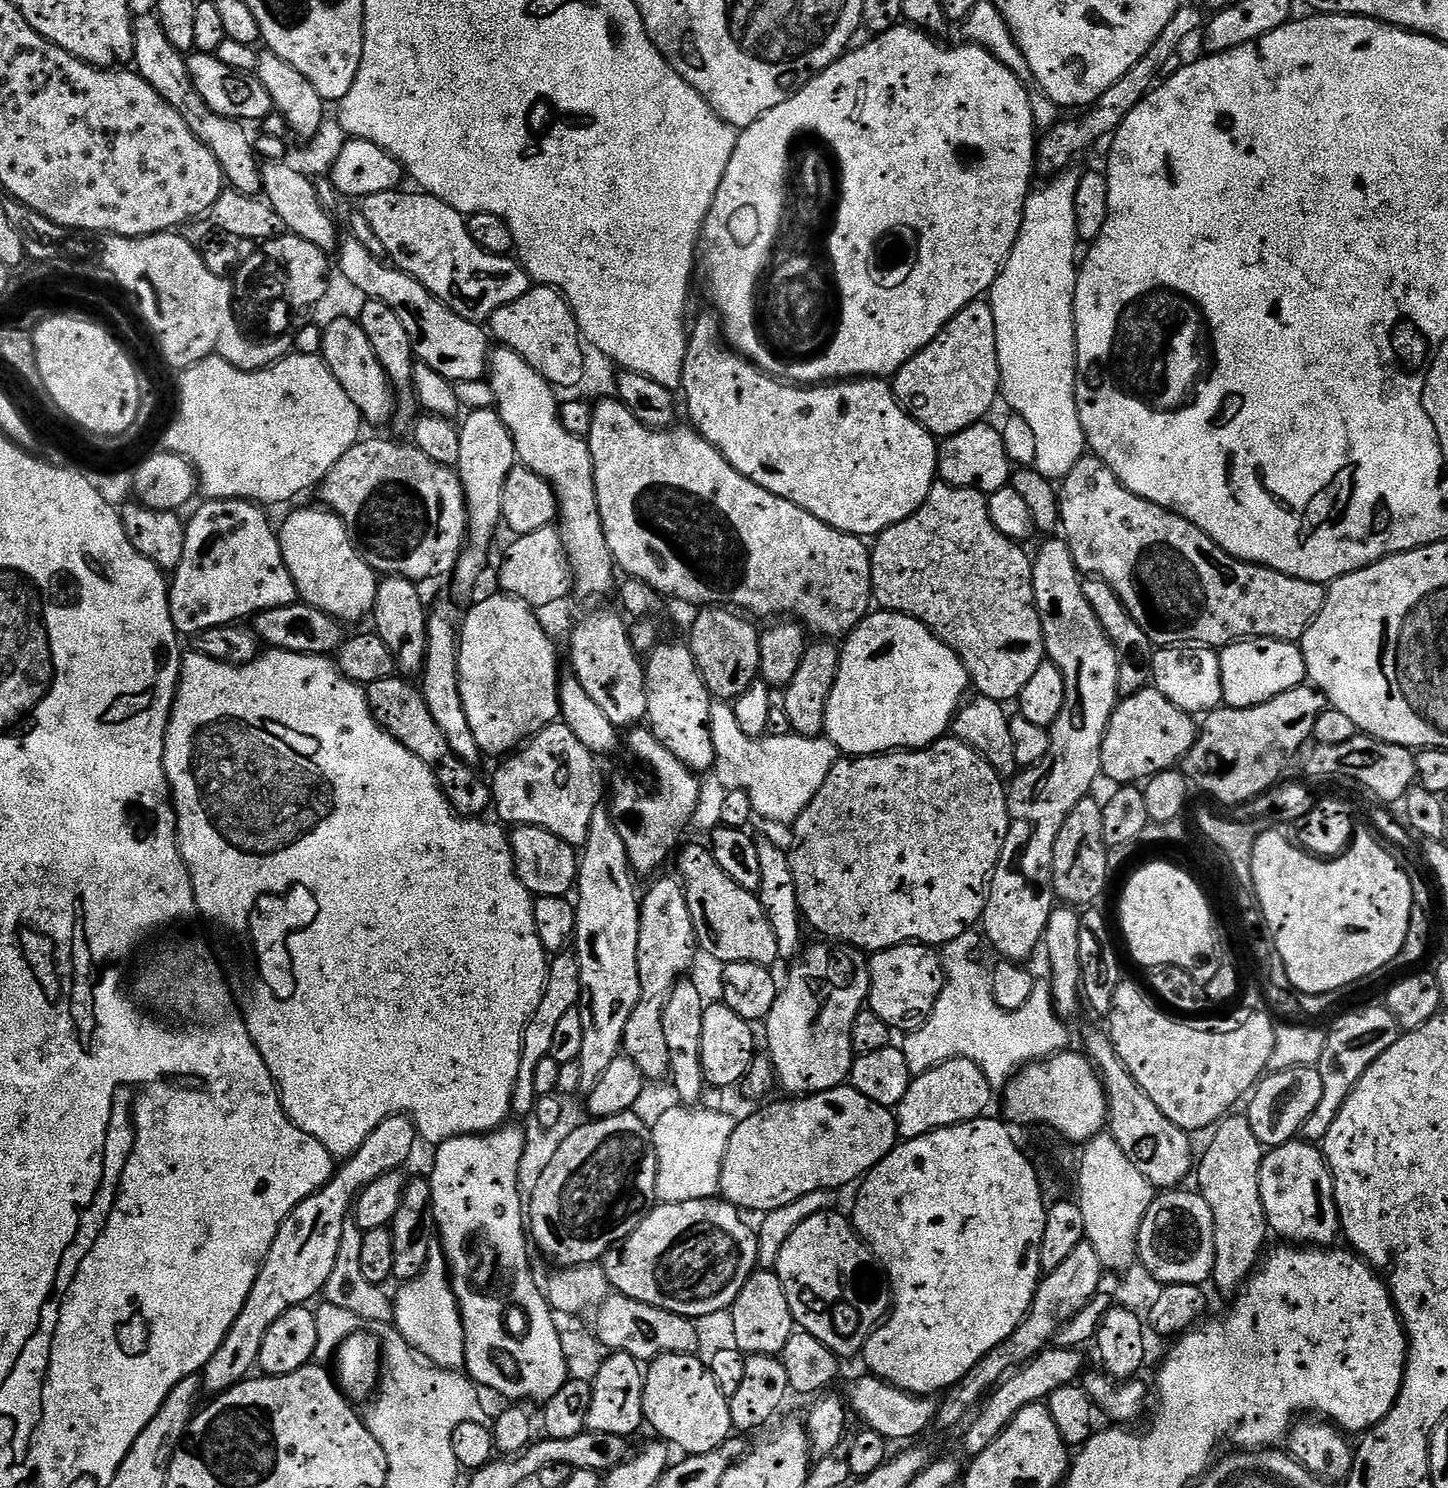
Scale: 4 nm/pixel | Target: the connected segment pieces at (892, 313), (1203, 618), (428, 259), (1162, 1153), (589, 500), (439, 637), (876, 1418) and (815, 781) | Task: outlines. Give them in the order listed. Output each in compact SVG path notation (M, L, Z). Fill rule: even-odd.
M897 26L897 27L894 27L894 28L891 28L891 29L890 29L890 30L886 30L886 31L885 31L885 32L881 32L881 33L879 33L879 34L876 34L876 35L873 35L873 38L872 38L872 41L870 41L870 43L868 43L868 45L867 45L867 46L865 46L865 48L863 48L863 49L862 49L862 50L854 50L854 51L853 51L853 52L849 52L849 51L847 51L847 52L845 52L845 53L844 53L844 55L843 55L843 56L841 56L841 57L840 57L840 59L839 59L839 60L835 60L835 62L834 62L834 63L832 63L832 64L831 64L831 66L830 66L830 67L828 67L828 68L827 68L827 69L826 69L826 70L822 70L822 71L821 71L821 72L820 72L820 73L818 73L818 74L817 74L817 76L815 76L815 77L814 77L814 79L812 79L812 81L810 81L810 82L809 82L809 83L808 83L808 85L806 85L806 86L805 86L805 88L799 88L799 90L797 90L797 92L795 92L795 94L794 94L794 95L792 95L792 96L791 96L791 97L790 97L790 98L786 98L786 102L782 102L782 106L774 106L774 110L766 110L766 114L762 114L762 118L758 118L758 119L757 119L757 120L755 120L755 122L753 122L753 124L751 124L751 125L750 125L750 126L749 126L749 128L745 128L745 129L743 129L743 131L741 131L741 132L740 132L740 133L739 133L739 135L737 135L737 137L736 137L736 145L735 145L735 146L734 146L734 154L730 154L730 166L726 166L726 174L722 174L722 182L721 182L721 183L720 183L720 185L719 185L719 186L718 186L718 194L714 194L714 202L713 202L713 203L712 203L712 205L711 205L711 206L710 206L710 214L709 214L709 215L708 215L708 217L707 217L707 218L706 218L706 222L705 222L705 223L704 223L704 228L703 228L703 230L702 230L702 231L701 231L701 232L700 232L700 243L699 243L699 245L698 245L698 256L699 256L699 259L700 259L700 260L701 260L701 261L702 261L702 268L703 268L703 264L704 264L704 276L705 276L705 278L706 278L706 279L708 279L708 292L709 292L709 294L710 294L710 295L712 295L712 300L713 300L713 302L714 302L714 303L716 303L716 308L717 308L717 310L716 310L716 309L715 309L715 311L716 311L716 312L717 312L717 313L718 313L718 316L719 316L719 319L720 319L720 320L721 320L721 321L722 321L722 336L723 336L723 339L724 339L724 340L725 340L725 341L727 341L727 343L728 343L728 344L729 344L729 345L731 345L731 347L732 347L732 348L733 348L733 349L735 349L735 351L736 351L736 352L737 352L737 353L739 353L739 355L741 355L741 356L743 356L743 357L744 357L744 359L745 359L745 360L751 360L751 361L752 361L752 363L753 363L753 364L755 364L755 365L756 365L756 367L758 367L758 368L760 368L760 369L762 369L762 371L764 371L764 372L766 372L766 373L768 373L768 375L769 375L769 376L775 376L775 377L777 377L777 378L783 378L783 379L784 379L784 380L785 380L785 381L788 381L788 382L791 382L791 383L793 383L793 384L795 384L795 385L797 385L797 386L815 386L815 385L818 385L818 384L822 384L822 383L825 383L825 382L843 382L843 381L846 381L846 380L850 380L850 379L853 379L853 378L892 378L892 377L895 377L895 374L896 374L896 372L897 372L897 371L898 371L898 370L899 370L899 369L900 369L900 368L901 368L901 367L902 367L902 365L904 365L904 364L905 364L905 363L906 363L906 362L910 362L910 358L914 358L914 354L918 354L918 353L919 353L919 352L920 352L920 351L921 351L921 350L923 350L923 348L924 348L924 347L926 347L926 345L928 345L928 344L929 344L929 343L930 343L930 342L934 342L934 338L935 338L935 337L936 337L936 335L937 335L937 334L938 334L938 333L939 333L939 332L940 332L940 331L941 331L941 330L943 330L943 329L944 329L944 328L945 328L945 326L947 326L947 324L948 324L948 323L950 323L950 321L951 321L951 320L953 320L953 319L954 319L954 317L955 317L955 316L956 316L956 315L958 315L958 313L959 313L959 312L960 312L960 311L961 311L961 310L963 310L963 309L964 309L964 307L966 307L966 305L968 305L968 304L972 304L972 303L973 303L973 302L975 302L975 300L978 300L978 299L981 299L981 297L983 297L983 296L984 296L984 295L985 295L985 294L988 294L988 293L991 293L991 290L992 290L992 283L993 283L993 282L994 282L994 281L995 281L995 280L997 280L997 278L998 278L998 277L1000 277L1000 272L1001 272L1001 270L1002 270L1002 269L1004 269L1004 264L1005 264L1005 263L1006 263L1006 261L1008 261L1008 255L1009 255L1009 254L1011 254L1011 252L1012 252L1012 247L1013 247L1013 246L1014 246L1014 242L1015 242L1015 241L1016 241L1016 239L1017 239L1017 238L1018 238L1018 234L1019 234L1019 233L1020 233L1020 227L1022 227L1022 226L1023 226L1023 225L1024 225L1024 207L1025 207L1025 206L1026 206L1026 202L1027 202L1027 201L1028 201L1028 197L1029 197L1029 195L1030 195L1030 193L1031 193L1031 192L1032 192L1032 191L1033 191L1033 188L1034 188L1034 185L1032 185L1032 176L1033 176L1033 177L1034 177L1034 173L1035 173L1035 172L1036 172L1036 146L1037 146L1037 143L1038 143L1038 136L1037 136L1037 132L1038 132L1038 129L1037 129L1037 127L1036 127L1036 123L1035 123L1035 122L1034 122L1034 114L1033 114L1033 113L1032 113L1032 107L1031 107L1031 106L1030 106L1030 98L1029 98L1029 97L1028 97L1028 91L1027 91L1027 90L1026 90L1026 89L1025 89L1025 88L1024 88L1024 87L1023 87L1023 86L1022 86L1022 82L1018 82L1018 78L1017 78L1017 77L1016 77L1016 76L1015 76L1015 75L1014 75L1014 73L1013 73L1013 72L1011 72L1011 71L1010 71L1010 70L1006 70L1006 66L1002 66L1002 62L998 62L998 58L994 58L994 54L990 54L990 53L989 53L989 52L988 52L988 51L986 51L986 50L985 50L985 48L979 48L979 46L977 46L977 45L976 45L976 44L970 44L970 43L967 43L967 42L960 42L960 45L958 45L958 46L957 46L957 48L943 48L943 46L942 46L942 45L940 45L940 44L939 44L939 42L938 42L938 41L936 41L936 38L933 38L933 37L932 37L932 36L931 36L931 35L929 35L929 33L927 33L927 32L925 32L925 31L923 31L923 30L921 30L921 29L919 29L919 28L913 28L913 27L911 27L911 26ZM828 140L832 140L832 144L836 144L836 152L832 152L832 150L830 150L830 146L828 146ZM919 210L920 210L920 211L921 211L921 212L922 212L922 213L923 213L923 214L924 214L924 215L926 215L926 216L930 216L930 217L931 217L931 218L932 218L932 219L934 219L934 220L935 220L935 222L934 222L934 238L935 238L935 240L936 240L936 242L937 242L937 246L936 246L936 248L935 248L935 250L934 250L934 254L928 254L928 228L927 228L927 226L926 226L926 225L924 225L924 224L919 224L919 222L918 222L918 221L916 221L916 220L908 220L908 219L910 219L910 218L911 218L911 216L914 216L914 215L916 215L916 214L917 214L917 213L918 213L918 212L919 212Z
M1085 454L1074 465L1074 470L1070 470L1070 474L1064 476L1058 488L1058 495L1060 498L1060 526L1062 536L1063 539L1068 541L1068 549L1074 558L1076 569L1085 577L1097 576L1099 580L1104 580L1108 583L1118 594L1122 606L1126 606L1126 610L1130 610L1130 618L1134 618L1134 622L1138 622L1138 626L1142 626L1142 630L1147 634L1149 641L1153 645L1162 648L1170 648L1173 646L1203 646L1213 650L1219 650L1225 648L1228 644L1236 643L1237 640L1246 640L1257 636L1265 636L1271 640L1291 640L1298 642L1306 634L1308 627L1312 625L1314 618L1318 618L1318 614L1326 602L1325 585L1315 584L1302 578L1287 576L1281 572L1274 571L1273 568L1265 568L1259 564L1250 564L1242 560L1237 560L1229 552L1222 551L1206 533L1198 530L1198 526L1194 526L1186 518L1182 518L1176 512L1171 512L1168 508L1158 506L1154 502L1150 502L1130 490L1126 490L1126 486L1122 486L1120 479L1110 470L1110 466L1106 466L1106 462L1102 462L1097 456Z
M423 190L404 191L370 194L362 200L366 222L370 222L370 227L374 229L374 234L378 234L382 246L386 246L387 259L395 267L413 276L431 296L438 297L447 308L454 310L454 314L478 325L491 321L494 310L510 302L518 302L518 298L522 298L522 294L528 292L530 287L528 272L520 265L519 259L511 255L495 256L482 250L482 246L478 246L478 242L470 238L465 213L454 210L437 196L430 196Z
M1107 1031L1088 1032L1084 1036L1084 1048L1089 1060L1093 1061L1100 1073L1100 1081L1104 1083L1104 1093L1108 1099L1107 1131L1118 1142L1122 1154L1157 1190L1176 1190L1181 1187L1184 1179L1191 1177L1194 1172L1194 1156L1192 1160L1192 1144L1189 1133L1174 1126L1150 1098L1146 1092L1134 1082L1134 1078L1112 1045L1112 1039Z
M503 346L491 349L486 373L488 384L494 390L494 405L500 413L510 438L514 438L516 459L523 467L534 470L548 483L556 495L558 527L568 563L572 570L574 592L584 600L596 600L618 584L618 569L612 551L606 542L602 518L598 510L598 494L594 486L594 462L583 436L570 434L562 426L561 401L556 400L557 389L548 383L522 354Z
M448 608L433 611L428 618L428 641L426 642L426 662L418 680L420 693L424 696L434 723L442 730L450 750L462 762L476 766L482 759L478 741L470 731L470 722L466 718L466 706L462 706L462 690L460 689L460 637L458 620L452 617Z
M864 1374L861 1380L856 1380L849 1386L846 1404L851 1415L855 1419L857 1416L867 1431L876 1432L889 1442L915 1441L912 1440L915 1436L920 1436L928 1427L933 1427L938 1407L932 1396L913 1396L911 1392L903 1392L900 1388L887 1384L885 1380L879 1380L871 1374Z
M728 702L713 703L710 738L715 783L724 790L742 790L746 798L750 798L752 811L761 821L773 820L789 826L795 825L802 810L806 810L838 759L836 747L827 738L795 734L774 738L765 734L755 740L742 734L742 726L738 726L738 718Z

